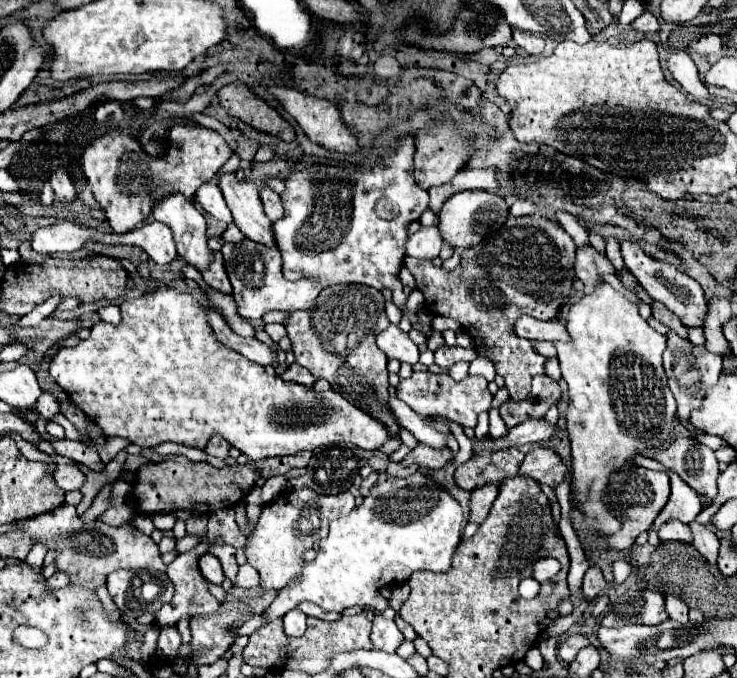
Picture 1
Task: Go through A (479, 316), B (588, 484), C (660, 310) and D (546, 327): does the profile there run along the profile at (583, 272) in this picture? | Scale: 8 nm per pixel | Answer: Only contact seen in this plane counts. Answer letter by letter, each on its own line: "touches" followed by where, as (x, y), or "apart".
A: touches (574, 263)
B: touches (594, 289)
C: apart
D: apart

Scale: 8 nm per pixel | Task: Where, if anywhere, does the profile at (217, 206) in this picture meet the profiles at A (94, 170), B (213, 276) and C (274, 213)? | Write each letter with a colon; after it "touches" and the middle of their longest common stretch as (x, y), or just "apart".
A: touches (200, 186)
B: apart
C: apart

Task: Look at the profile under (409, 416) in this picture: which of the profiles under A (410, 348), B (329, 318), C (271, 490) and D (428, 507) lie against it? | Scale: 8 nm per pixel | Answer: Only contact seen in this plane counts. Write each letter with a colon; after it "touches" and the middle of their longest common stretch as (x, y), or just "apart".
A: apart
B: touches (393, 414)
C: apart
D: apart

